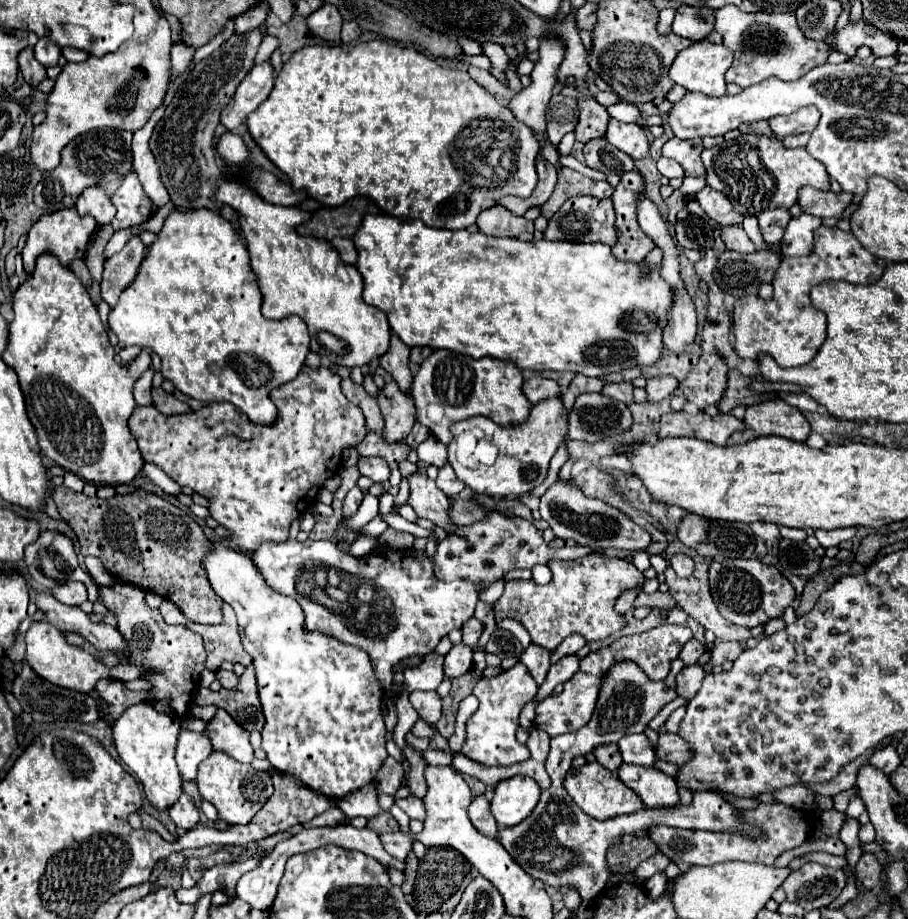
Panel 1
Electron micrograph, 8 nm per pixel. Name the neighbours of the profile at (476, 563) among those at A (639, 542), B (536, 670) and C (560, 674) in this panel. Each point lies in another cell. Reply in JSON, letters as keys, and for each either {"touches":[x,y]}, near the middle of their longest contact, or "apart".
{"A":{"touches":[589,546]},"B":"apart","C":"apart"}

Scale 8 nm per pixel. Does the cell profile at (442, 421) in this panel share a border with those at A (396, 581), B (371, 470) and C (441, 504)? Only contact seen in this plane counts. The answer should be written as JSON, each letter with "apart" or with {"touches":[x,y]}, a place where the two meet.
{"A":"apart","B":"apart","C":"apart"}

